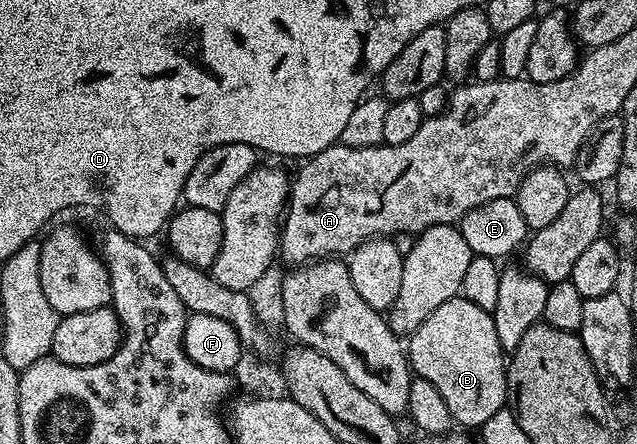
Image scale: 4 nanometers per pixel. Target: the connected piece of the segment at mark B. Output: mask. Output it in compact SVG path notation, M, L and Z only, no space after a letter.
M462 295L449 299L445 303L441 303L441 307L437 307L437 311L433 311L433 315L429 315L429 319L425 319L425 323L421 323L421 327L417 327L417 331L410 334L409 340L405 345L405 352L414 376L425 379L429 383L433 383L433 387L437 387L438 393L441 394L441 399L445 399L445 403L449 407L452 422L459 424L460 421L463 425L475 425L475 427L481 427L489 419L493 419L493 415L497 415L499 409L504 408L504 406L508 404L507 361L505 360L505 351L497 339L497 327L495 326L494 316L492 316L488 310L477 307L477 303L469 303L469 299L465 299Z

